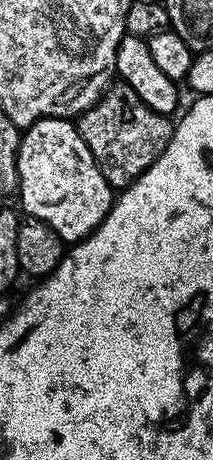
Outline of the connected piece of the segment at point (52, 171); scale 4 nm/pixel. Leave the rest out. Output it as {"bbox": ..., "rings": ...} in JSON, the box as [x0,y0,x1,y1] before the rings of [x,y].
{"bbox":[18,117,115,245],"rings":[[[48,117],[25,128],[18,150],[18,168],[21,210],[26,210],[29,218],[52,225],[63,244],[73,245],[87,239],[114,204],[115,188],[104,181],[104,173],[100,173],[88,145],[84,145],[77,126],[69,119]]]}

